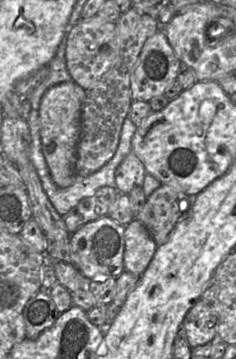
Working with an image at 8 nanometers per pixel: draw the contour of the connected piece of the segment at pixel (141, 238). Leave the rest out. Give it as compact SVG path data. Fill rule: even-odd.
M137 219L125 226L124 268L141 275L151 262L157 244L146 227Z

